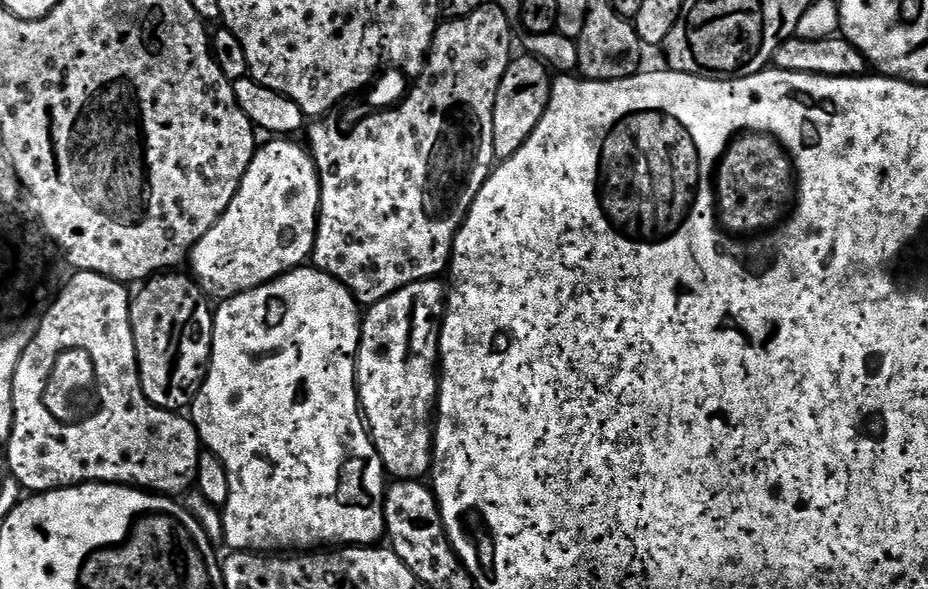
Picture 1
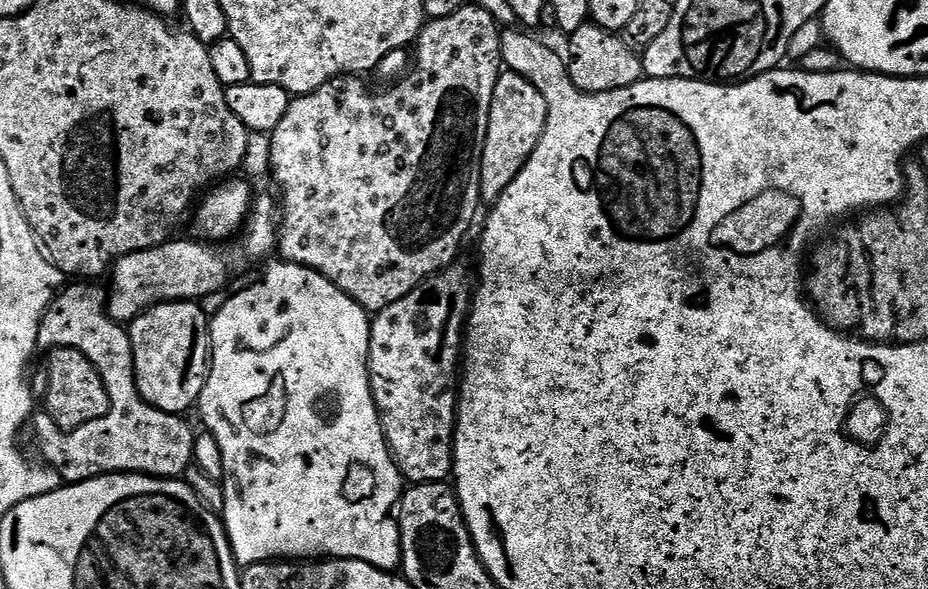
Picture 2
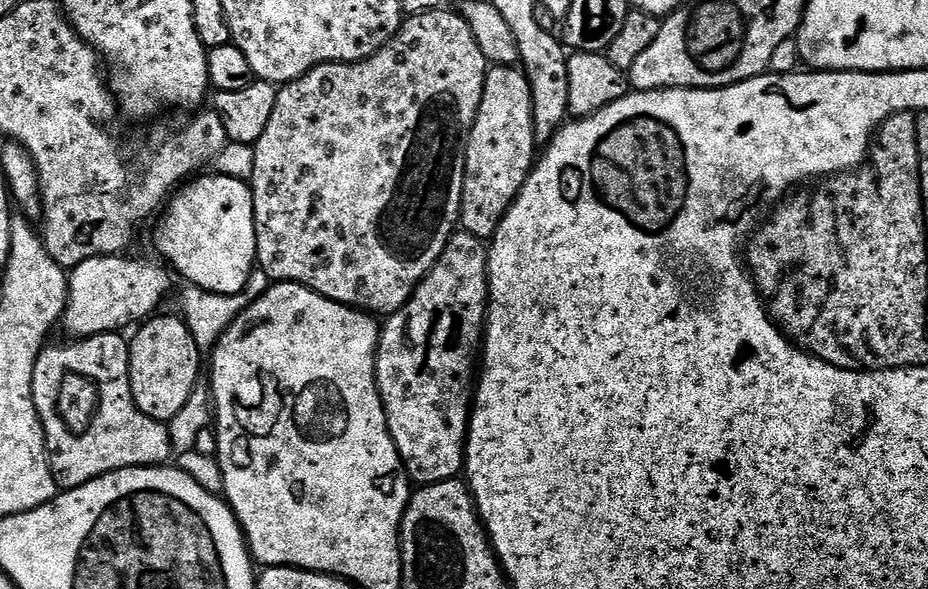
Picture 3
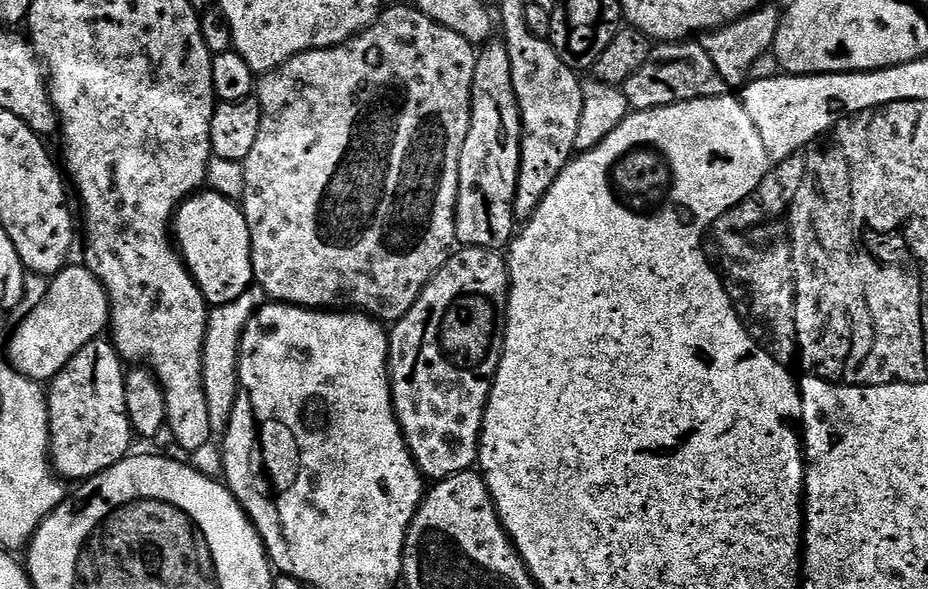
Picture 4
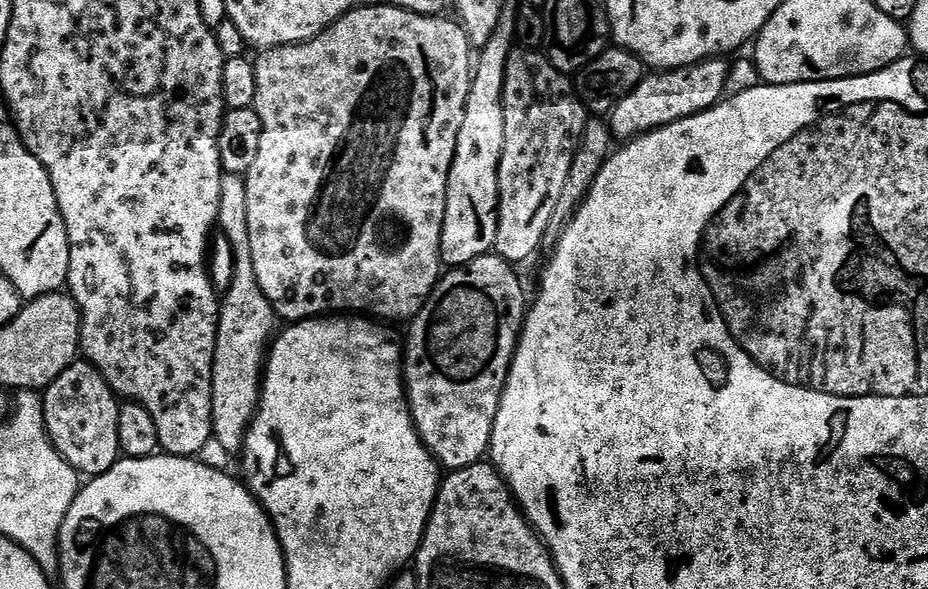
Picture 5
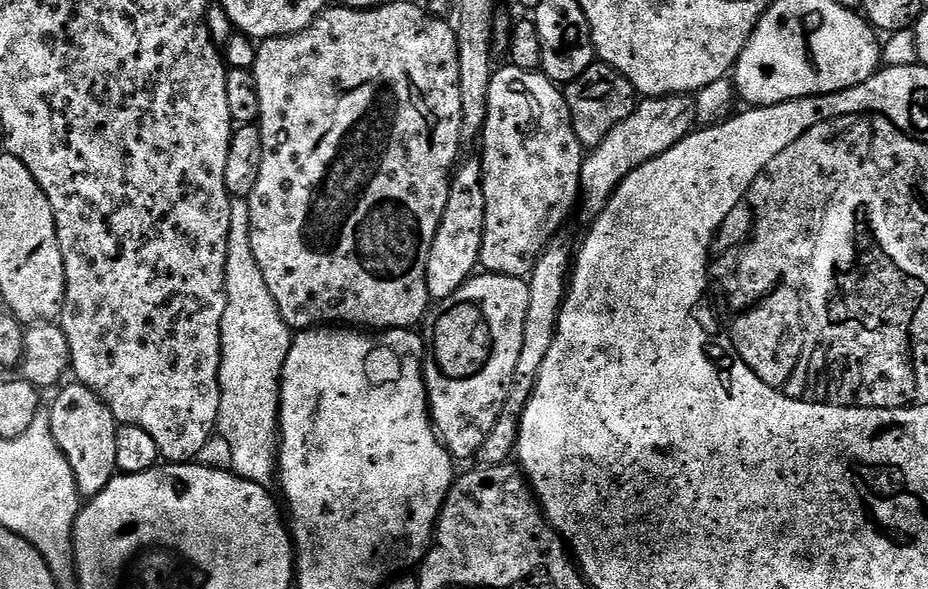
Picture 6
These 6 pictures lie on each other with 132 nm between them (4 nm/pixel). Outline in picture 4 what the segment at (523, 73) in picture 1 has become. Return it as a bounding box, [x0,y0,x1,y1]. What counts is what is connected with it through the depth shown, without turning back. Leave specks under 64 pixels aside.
[456,38,520,249]

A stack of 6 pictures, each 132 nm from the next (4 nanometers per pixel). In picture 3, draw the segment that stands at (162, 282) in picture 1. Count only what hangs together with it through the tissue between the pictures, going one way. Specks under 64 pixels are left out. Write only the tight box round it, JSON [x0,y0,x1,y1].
[128,315,202,422]

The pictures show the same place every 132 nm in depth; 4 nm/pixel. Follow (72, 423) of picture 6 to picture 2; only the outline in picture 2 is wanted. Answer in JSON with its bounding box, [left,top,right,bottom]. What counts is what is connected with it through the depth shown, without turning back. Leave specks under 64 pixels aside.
[30,282,196,484]

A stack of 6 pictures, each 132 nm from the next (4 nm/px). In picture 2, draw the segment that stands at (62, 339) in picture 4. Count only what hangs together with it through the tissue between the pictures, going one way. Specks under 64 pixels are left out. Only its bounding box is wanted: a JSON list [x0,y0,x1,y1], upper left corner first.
[106,195,278,322]

